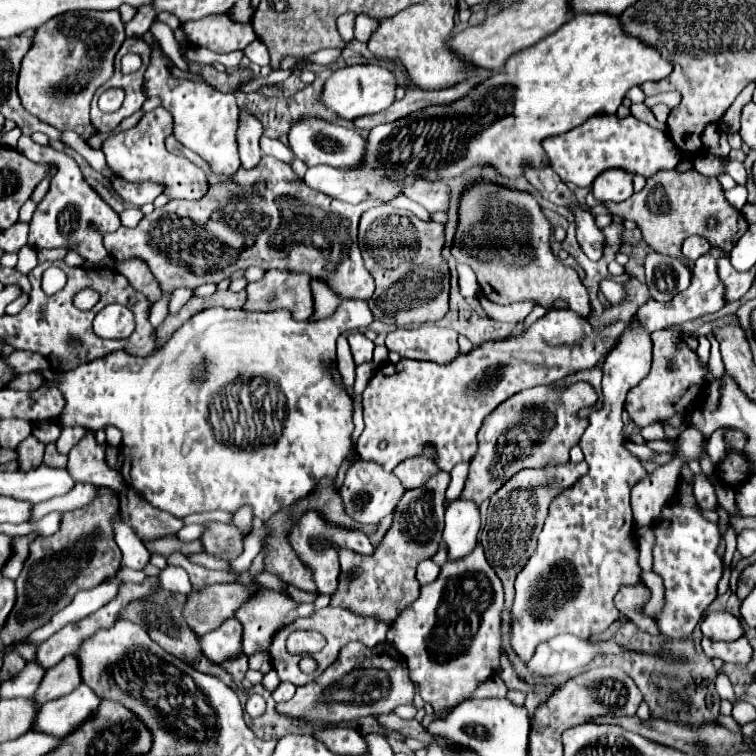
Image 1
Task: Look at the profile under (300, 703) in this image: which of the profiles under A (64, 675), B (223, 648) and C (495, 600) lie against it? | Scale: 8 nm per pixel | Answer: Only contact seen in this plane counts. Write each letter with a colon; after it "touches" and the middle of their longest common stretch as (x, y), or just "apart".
A: apart
B: apart
C: touches (404, 662)

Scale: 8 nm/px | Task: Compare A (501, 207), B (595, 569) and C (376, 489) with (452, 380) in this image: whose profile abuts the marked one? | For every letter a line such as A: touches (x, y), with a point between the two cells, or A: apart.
A: touches (577, 314)
B: touches (616, 339)
C: touches (374, 461)

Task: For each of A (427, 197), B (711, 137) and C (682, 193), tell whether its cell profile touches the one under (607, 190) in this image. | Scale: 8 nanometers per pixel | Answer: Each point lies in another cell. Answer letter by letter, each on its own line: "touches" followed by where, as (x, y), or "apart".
A: apart
B: apart
C: touches (620, 201)

